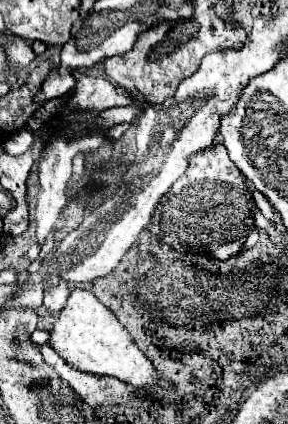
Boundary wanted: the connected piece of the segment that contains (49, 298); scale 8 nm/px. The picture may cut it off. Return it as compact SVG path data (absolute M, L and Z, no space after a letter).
M59 281L55 287L47 287L45 289L45 307L51 311L51 315L57 315L63 307L63 303L67 301L67 295L69 295L69 285L65 281Z

